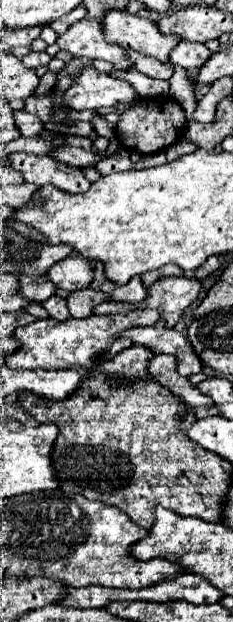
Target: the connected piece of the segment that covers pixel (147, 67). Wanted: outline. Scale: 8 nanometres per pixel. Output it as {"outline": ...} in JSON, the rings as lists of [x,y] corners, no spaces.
{"outline":[[[127,51],[127,53],[129,53],[129,59],[131,59],[131,69],[137,69],[151,79],[169,79],[173,75],[173,69],[167,63],[157,61],[155,57],[139,55],[135,51]]]}

